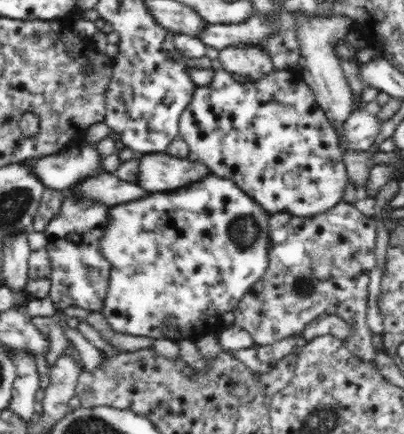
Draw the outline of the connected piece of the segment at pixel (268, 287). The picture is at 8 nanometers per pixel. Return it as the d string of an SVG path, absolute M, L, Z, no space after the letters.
M340 202L335 205L331 210L325 211L320 215L315 215L311 218L299 218L287 213L277 213L271 214L268 222L268 235L269 235L269 268L263 278L254 284L245 295L243 299L237 303L237 305L232 310L235 319L232 324L241 327L244 331L247 331L252 339L255 339L255 344L257 346L267 346L275 342L282 341L287 337L300 336L305 330L305 326L312 319L318 317L318 314L335 314L341 319L344 319L349 327L352 329L351 338L355 338L354 344L350 344L350 351L357 357L363 360L372 361L377 355L379 350L373 345L373 331L369 328L367 324L367 303L369 303L369 292L367 288L369 287L370 277L369 274L373 271L374 267L377 266L377 257L375 257L375 247L377 241L377 225L376 219L374 217L367 217L361 211L358 211L353 204L346 202Z

